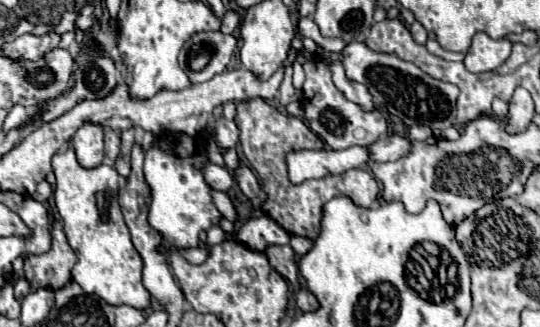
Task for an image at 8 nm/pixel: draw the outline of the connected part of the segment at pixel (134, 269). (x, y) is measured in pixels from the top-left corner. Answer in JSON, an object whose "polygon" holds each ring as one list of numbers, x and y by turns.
{"polygon":[[67,148,53,156,55,184,55,206,63,218,63,228,71,248,77,254,77,264,73,266,73,280,87,292,103,298,113,306,133,306,147,308,151,304,151,294,141,284,141,258,131,242,131,234,121,214,117,200,119,174,113,166,99,164,95,168,83,168,77,162,75,150]]}

